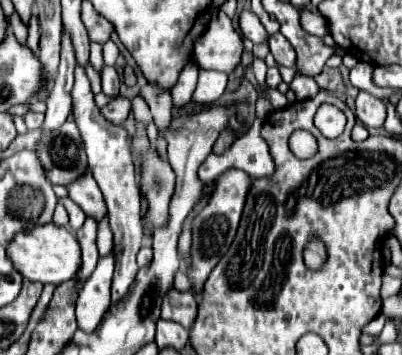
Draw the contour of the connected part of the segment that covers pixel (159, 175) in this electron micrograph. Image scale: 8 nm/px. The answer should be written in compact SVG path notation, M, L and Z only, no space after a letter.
M154 147L148 153L144 161L144 171L142 171L142 183L140 191L148 199L150 211L148 211L148 221L154 227L160 227L168 219L168 203L174 193L174 173L166 161L162 161Z

